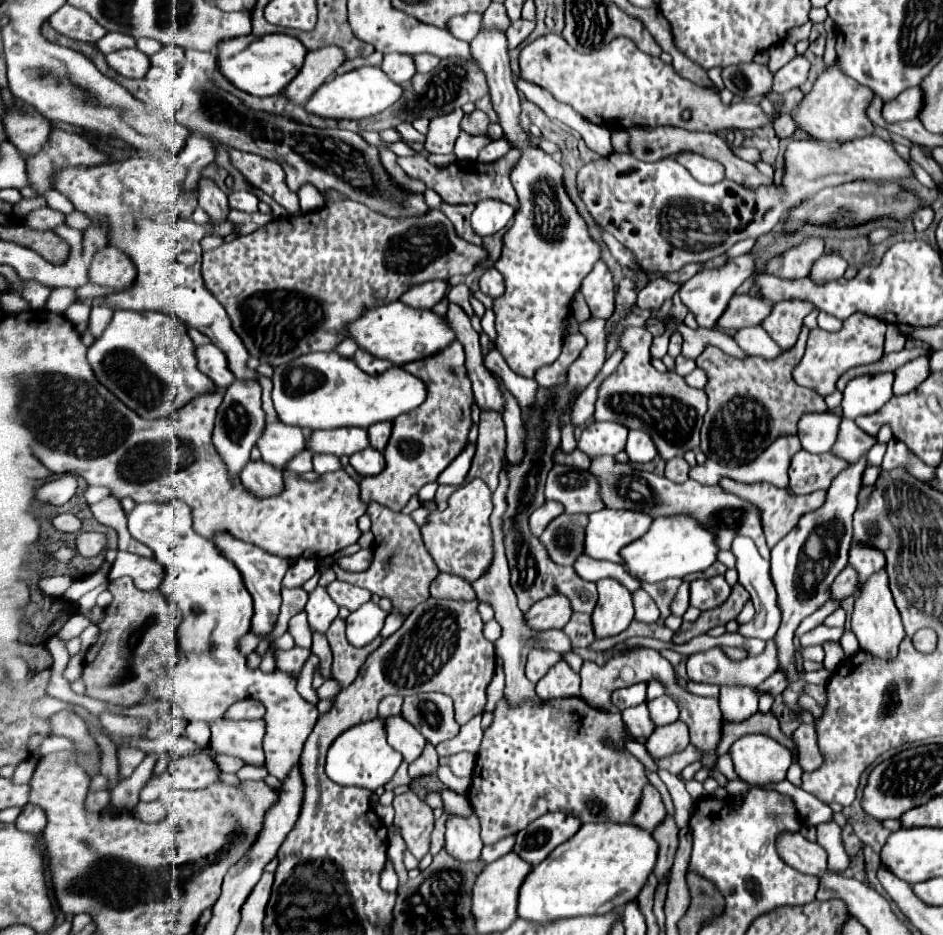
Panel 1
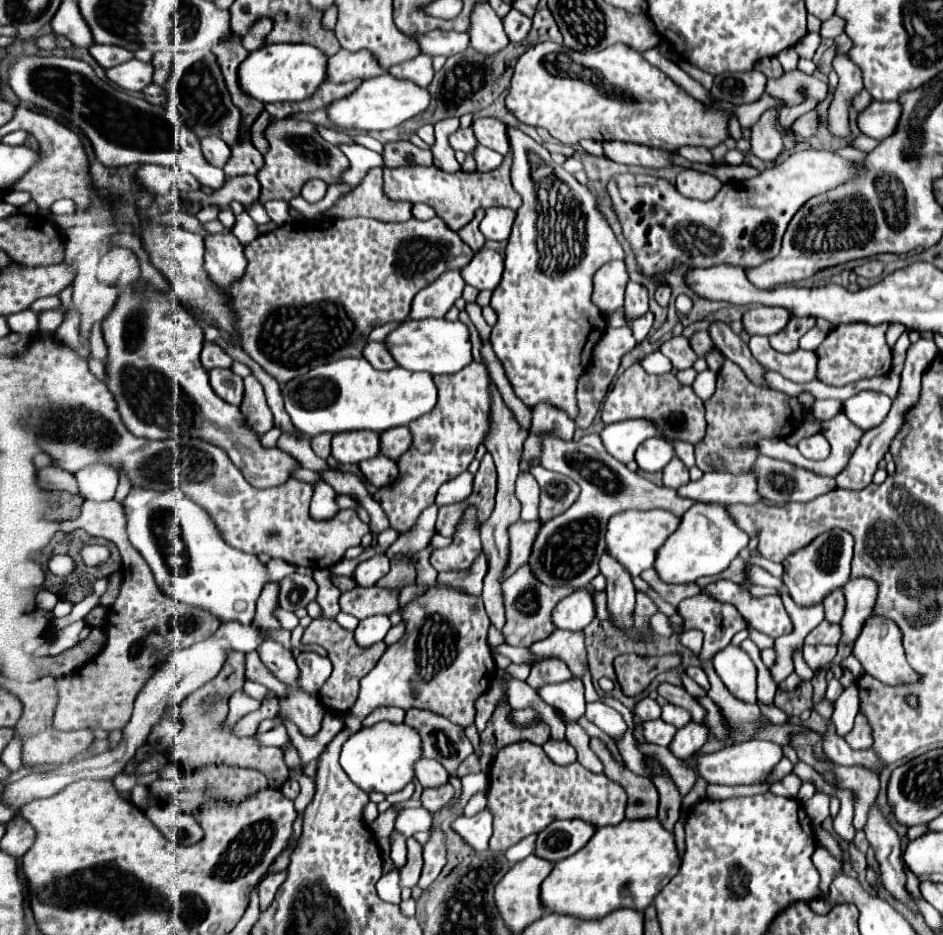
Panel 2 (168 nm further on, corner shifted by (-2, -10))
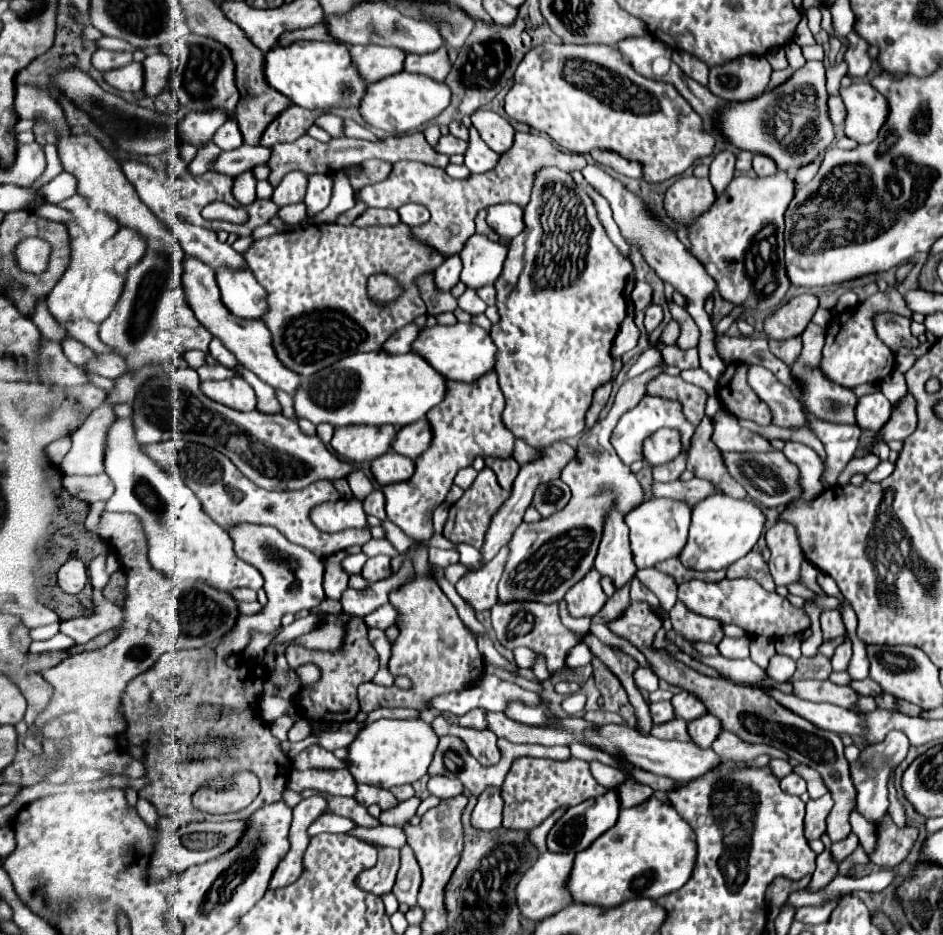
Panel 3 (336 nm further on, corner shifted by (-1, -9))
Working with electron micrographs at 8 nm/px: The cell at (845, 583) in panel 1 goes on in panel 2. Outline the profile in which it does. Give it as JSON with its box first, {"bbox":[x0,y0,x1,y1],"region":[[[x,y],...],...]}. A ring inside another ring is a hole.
{"bbox":[823,591,845,623],"region":[[[833,591],[829,597],[825,597],[823,601],[825,607],[825,619],[829,623],[841,623],[841,615],[845,613],[845,597],[843,591]]]}

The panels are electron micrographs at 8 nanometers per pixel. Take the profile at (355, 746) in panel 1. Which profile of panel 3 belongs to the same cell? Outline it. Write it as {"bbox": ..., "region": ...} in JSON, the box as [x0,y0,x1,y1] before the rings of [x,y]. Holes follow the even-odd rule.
{"bbox":[348,720,438,788],"region":[[[376,720],[362,728],[356,740],[348,746],[348,770],[358,784],[370,784],[380,788],[394,788],[412,784],[422,778],[432,762],[438,736],[432,726],[422,720]]]}

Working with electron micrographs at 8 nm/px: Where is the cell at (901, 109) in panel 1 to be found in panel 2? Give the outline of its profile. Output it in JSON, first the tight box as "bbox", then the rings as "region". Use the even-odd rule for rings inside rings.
{"bbox":[857,99,901,141],"region":[[[873,99],[869,107],[865,107],[865,111],[857,115],[857,127],[861,129],[863,135],[881,141],[895,131],[899,117],[901,117],[901,105],[897,101]]]}

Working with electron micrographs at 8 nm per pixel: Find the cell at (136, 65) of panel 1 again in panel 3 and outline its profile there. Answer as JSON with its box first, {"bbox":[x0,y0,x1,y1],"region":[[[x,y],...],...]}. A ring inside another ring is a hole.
{"bbox":[104,62,144,92],"region":[[[130,62],[122,68],[104,72],[104,80],[124,92],[138,92],[144,88],[144,68],[138,62]]]}

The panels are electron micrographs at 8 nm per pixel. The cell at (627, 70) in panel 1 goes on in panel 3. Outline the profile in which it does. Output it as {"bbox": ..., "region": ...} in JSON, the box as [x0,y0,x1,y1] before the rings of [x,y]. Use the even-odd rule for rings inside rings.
{"bbox":[504,44,714,182],"region":[[[542,44],[532,48],[514,72],[514,84],[504,98],[504,110],[510,118],[546,132],[564,150],[584,154],[594,148],[606,148],[640,162],[646,182],[678,176],[714,150],[714,136],[704,130],[702,118],[680,98],[674,86],[636,74],[618,48],[604,44]]]}

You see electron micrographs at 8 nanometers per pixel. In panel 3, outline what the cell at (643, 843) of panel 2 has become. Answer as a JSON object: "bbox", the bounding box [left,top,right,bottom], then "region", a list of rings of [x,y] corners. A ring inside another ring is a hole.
{"bbox":[566,796,696,908],"region":[[[652,796],[640,806],[622,810],[616,826],[608,830],[604,838],[596,838],[596,842],[588,850],[584,850],[584,854],[576,854],[572,872],[566,880],[566,890],[570,892],[574,902],[594,904],[600,908],[612,908],[632,898],[658,900],[660,896],[666,896],[688,882],[690,872],[694,868],[694,858],[696,858],[696,838],[692,828],[680,818],[674,806],[668,806]]]}

